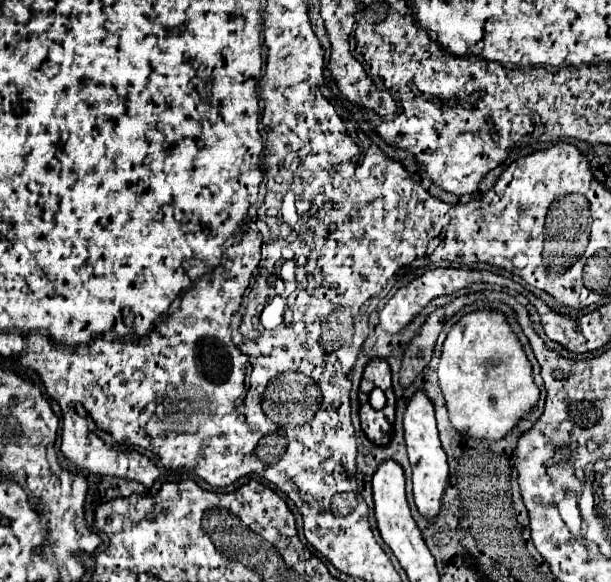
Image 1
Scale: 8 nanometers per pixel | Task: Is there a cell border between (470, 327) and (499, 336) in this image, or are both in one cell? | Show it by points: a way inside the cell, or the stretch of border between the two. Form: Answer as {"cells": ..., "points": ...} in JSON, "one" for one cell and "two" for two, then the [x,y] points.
{"cells":"one","points":[[488,324]]}

